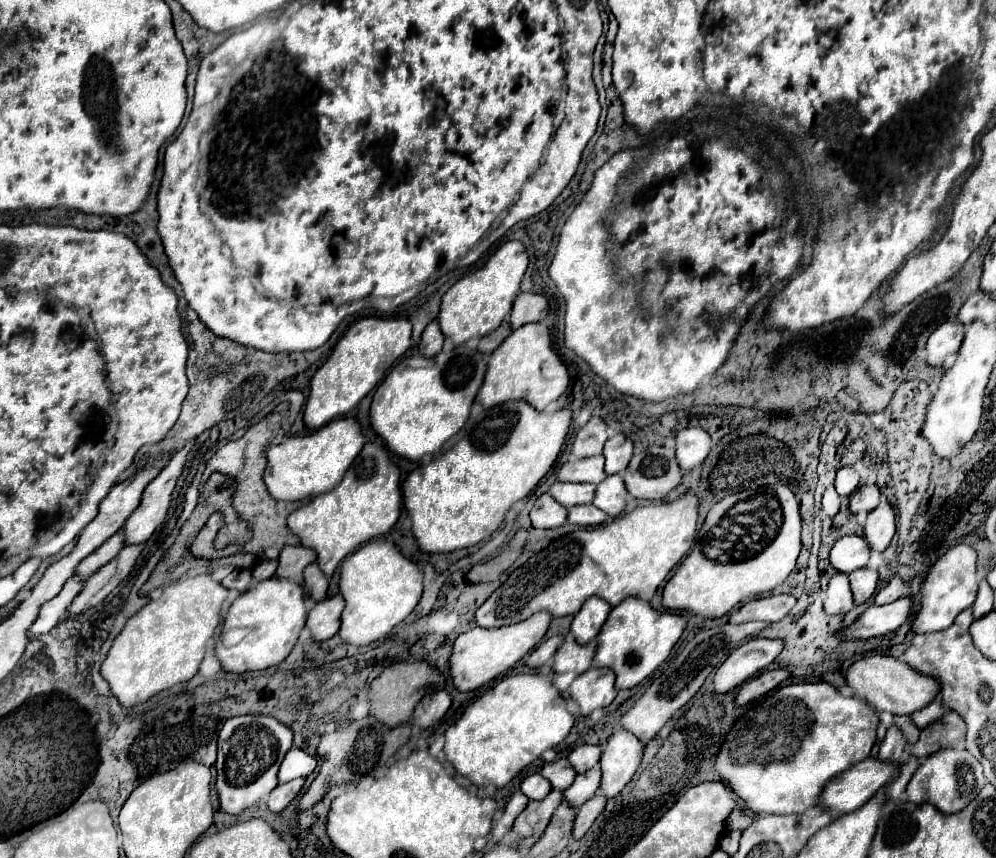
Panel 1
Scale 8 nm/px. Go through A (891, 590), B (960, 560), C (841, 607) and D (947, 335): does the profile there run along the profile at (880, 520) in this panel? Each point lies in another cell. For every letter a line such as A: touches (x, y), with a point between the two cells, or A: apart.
A: apart
B: apart
C: apart
D: apart

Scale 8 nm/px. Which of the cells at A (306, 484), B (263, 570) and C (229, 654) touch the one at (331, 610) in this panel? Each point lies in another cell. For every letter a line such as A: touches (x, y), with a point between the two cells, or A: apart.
A: apart
B: apart
C: touches (306, 616)

